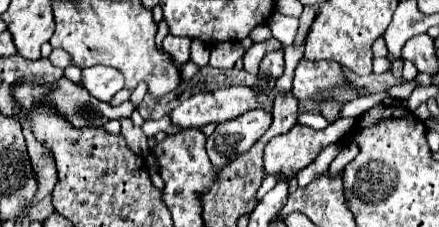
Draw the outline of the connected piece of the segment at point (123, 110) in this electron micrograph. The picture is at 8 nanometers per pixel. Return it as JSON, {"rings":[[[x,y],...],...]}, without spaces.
{"rings":[[[61,77],[61,81],[57,81],[57,89],[49,93],[49,103],[75,129],[103,127],[103,123],[111,119],[121,119],[123,115],[131,117],[131,113],[136,109],[131,101],[125,101],[119,107],[101,103],[95,97],[91,97],[81,85],[75,85],[67,77]]]}

